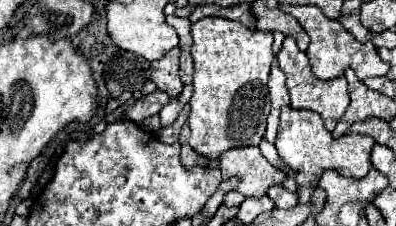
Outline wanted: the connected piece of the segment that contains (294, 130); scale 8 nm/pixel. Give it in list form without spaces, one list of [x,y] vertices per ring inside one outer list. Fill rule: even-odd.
[[[291,107],[281,109],[281,123],[275,147],[279,151],[279,157],[295,171],[299,203],[307,203],[311,199],[313,189],[317,187],[319,177],[325,169],[333,169],[345,177],[355,177],[355,179],[365,177],[371,169],[373,145],[375,145],[373,137],[357,133],[347,133],[339,139],[333,139],[315,111],[297,111]]]

